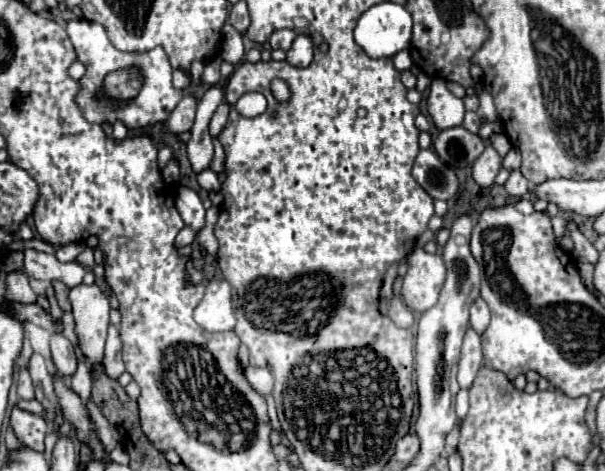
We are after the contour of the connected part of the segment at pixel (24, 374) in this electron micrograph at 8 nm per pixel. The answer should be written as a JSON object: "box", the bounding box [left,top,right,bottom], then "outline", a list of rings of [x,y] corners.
{"box":[18,369,34,399],"outline":[[[26,369],[18,371],[18,397],[34,399],[34,387],[32,387],[32,381],[30,381],[30,375]]]}

